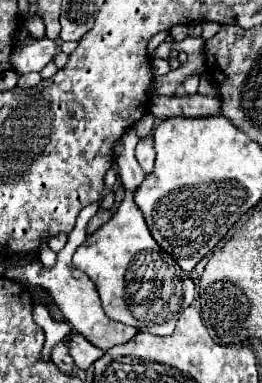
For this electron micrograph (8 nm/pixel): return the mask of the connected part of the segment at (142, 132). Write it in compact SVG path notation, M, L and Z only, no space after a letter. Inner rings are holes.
M146 112L144 118L134 124L134 130L136 130L136 134L138 134L139 138L150 136L152 128L154 128L154 116L152 116L152 112Z

